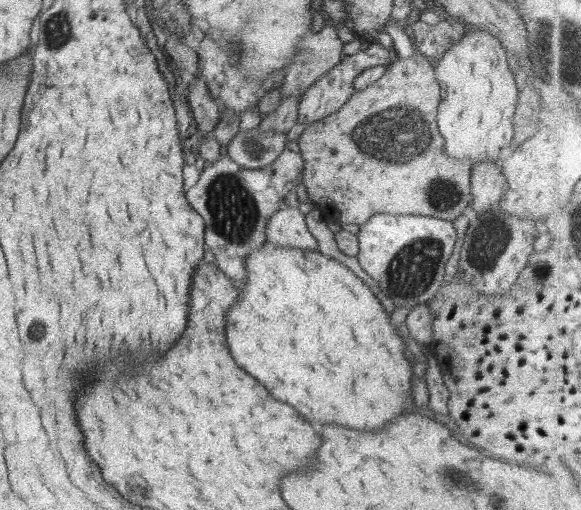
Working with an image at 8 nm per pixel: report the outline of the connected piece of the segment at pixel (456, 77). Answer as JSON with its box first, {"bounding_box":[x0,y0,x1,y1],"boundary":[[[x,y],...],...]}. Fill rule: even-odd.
{"bounding_box":[434,26,517,162],"boundary":[[[471,26],[450,44],[434,67],[441,97],[436,123],[444,139],[445,152],[450,157],[469,156],[475,162],[483,158],[499,160],[501,150],[511,144],[511,118],[517,106],[517,74],[509,69],[508,55],[491,31]]]}

